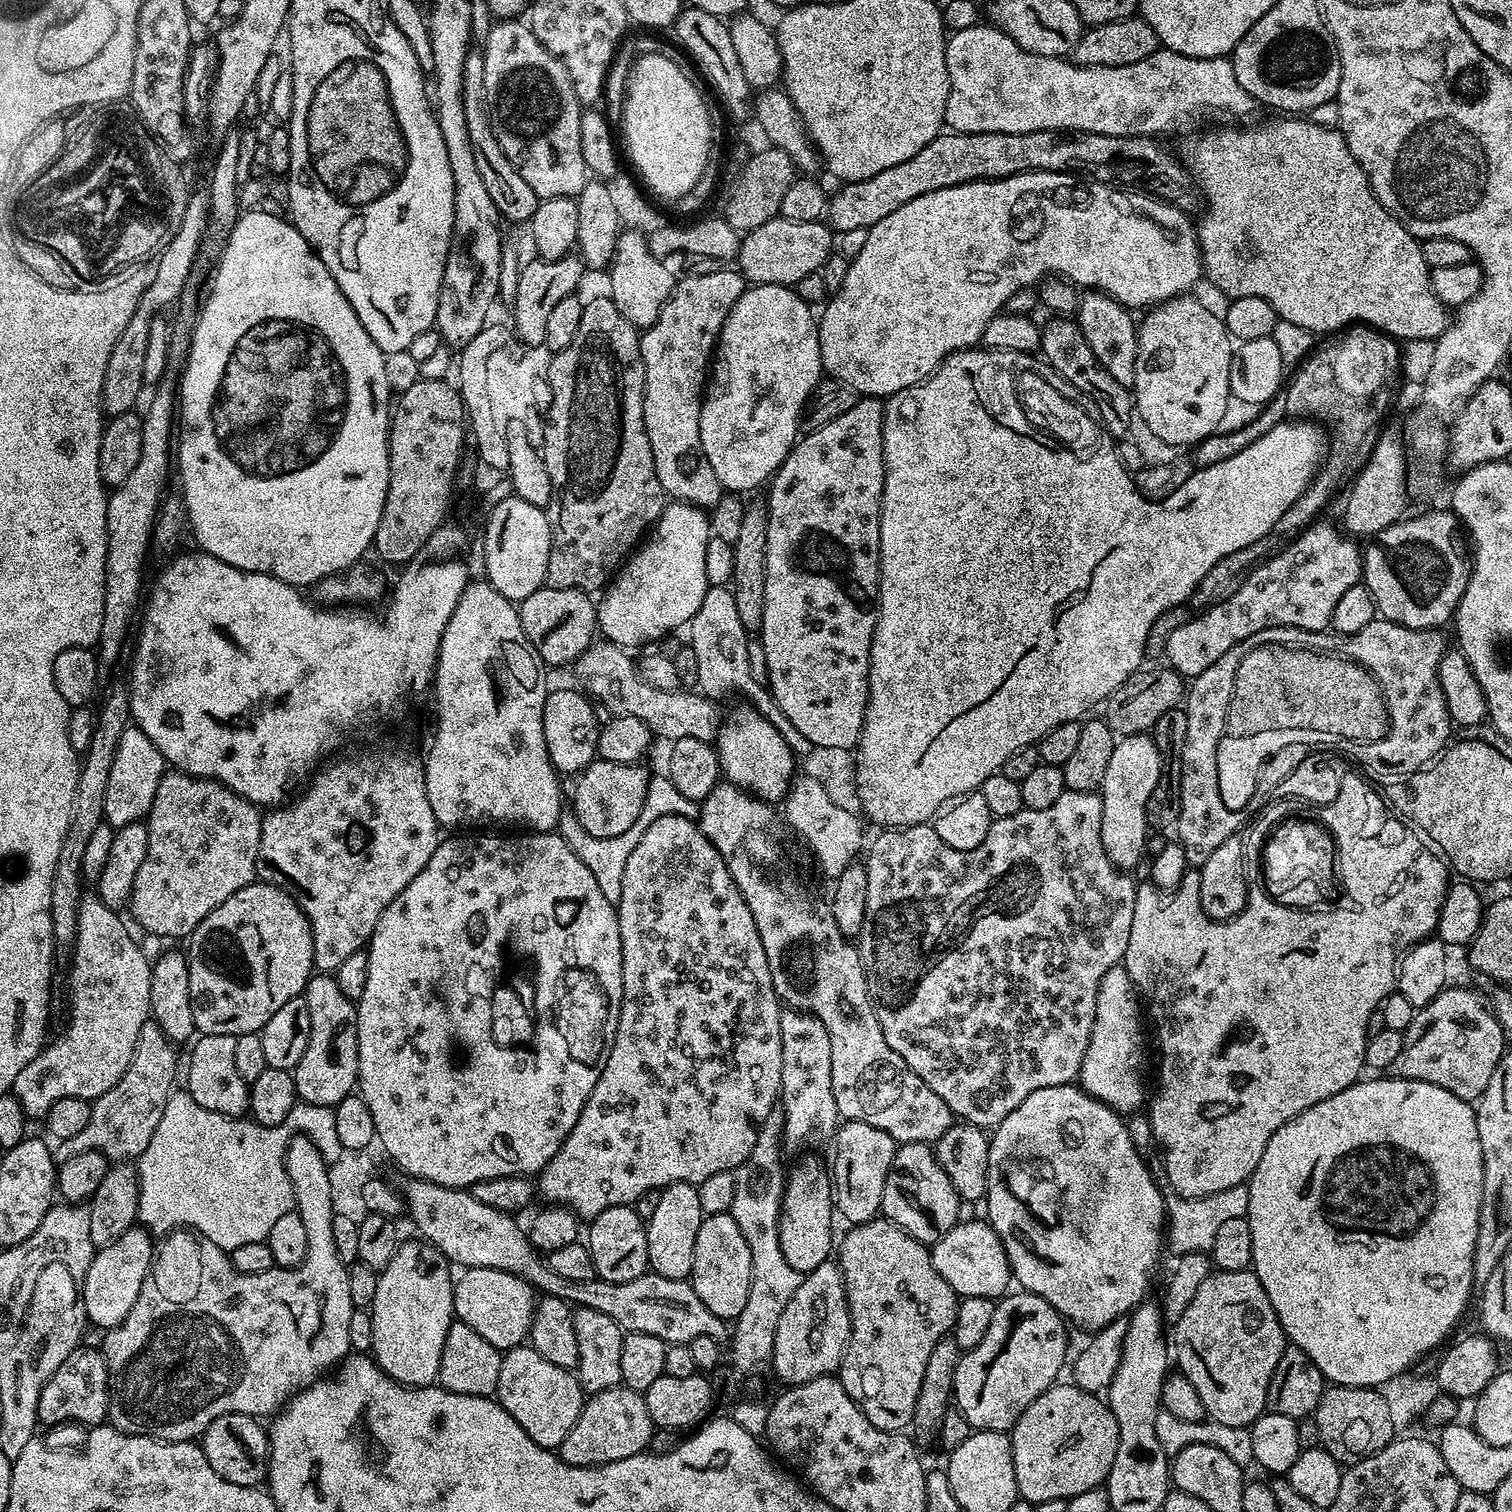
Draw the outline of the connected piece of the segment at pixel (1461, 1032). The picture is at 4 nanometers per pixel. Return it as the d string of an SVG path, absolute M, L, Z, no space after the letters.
M1445 987L1444 991L1438 994L1438 998L1434 998L1434 1002L1417 1011L1416 1017L1403 1032L1402 1054L1398 1054L1391 1071L1401 1080L1430 1082L1434 1086L1442 1086L1442 1090L1450 1090L1450 1094L1454 1094L1459 1100L1475 1102L1484 1093L1486 1085L1494 1075L1494 1066L1498 1066L1498 1062L1505 1056L1506 1041L1503 1027L1487 999L1484 1001L1472 988L1452 987Z

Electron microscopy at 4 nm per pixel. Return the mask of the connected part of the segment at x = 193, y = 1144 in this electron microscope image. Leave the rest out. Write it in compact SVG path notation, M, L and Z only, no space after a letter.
M186 1090L173 1091L171 1099L168 1100L166 1110L163 1111L162 1121L155 1128L154 1137L151 1138L149 1146L138 1157L138 1171L140 1173L140 1210L138 1220L141 1225L149 1233L167 1234L173 1230L191 1230L200 1232L206 1238L210 1238L210 1242L214 1242L214 1246L224 1249L225 1252L231 1254L238 1246L242 1246L246 1242L258 1242L259 1240L267 1241L270 1234L270 1226L274 1226L274 1222L278 1222L278 1218L282 1218L282 1214L293 1211L296 1199L294 1198L294 1190L290 1186L290 1178L286 1172L284 1159L286 1158L286 1150L288 1143L292 1137L303 1133L309 1136L311 1140L318 1146L318 1150L323 1154L325 1160L333 1162L338 1159L342 1151L338 1138L338 1130L334 1130L335 1111L326 1105L310 1105L303 1102L298 1102L290 1110L290 1114L286 1114L286 1122L282 1122L278 1126L262 1126L257 1124L251 1118L237 1118L234 1116L223 1116L217 1111L207 1110L204 1106L200 1106L194 1101L192 1095Z

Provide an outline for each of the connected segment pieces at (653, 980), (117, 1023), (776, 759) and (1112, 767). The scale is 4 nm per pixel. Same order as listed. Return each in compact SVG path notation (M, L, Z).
M682 816L660 817L657 821L647 827L646 832L638 841L638 846L630 853L630 858L626 861L626 868L622 875L622 898L616 914L618 926L620 927L620 937L622 938L622 1006L618 1014L618 1030L614 1034L614 1046L610 1050L610 1058L606 1058L606 1066L586 1106L582 1106L582 1114L578 1122L574 1122L574 1128L562 1142L558 1154L554 1154L552 1161L538 1173L538 1196L544 1199L549 1205L564 1205L571 1208L572 1211L580 1218L591 1218L602 1214L602 1210L610 1210L610 1206L622 1206L623 1204L635 1205L642 1194L653 1190L663 1190L678 1183L679 1180L687 1184L699 1185L706 1178L713 1174L722 1174L723 1172L732 1172L739 1168L746 1158L750 1158L750 1150L754 1150L756 1133L758 1125L766 1122L766 1118L777 1107L780 1099L780 1083L782 1082L782 1030L780 1029L780 1014L782 1011L782 1001L774 990L774 982L770 978L770 966L766 962L766 950L762 950L762 938L758 938L758 926L754 926L754 914L750 914L750 906L744 900L744 896L738 890L726 862L718 854L718 850L702 834L699 823L695 819L688 819Z
M91 895L81 899L80 909L77 910L77 936L70 951L72 969L68 972L68 1000L72 1003L68 1008L68 1025L53 1044L45 1043L32 1060L22 1066L10 1089L23 1106L27 1119L32 1122L43 1121L59 1099L76 1098L91 1102L106 1094L106 1090L110 1090L110 1086L126 1074L126 1066L130 1066L134 1058L138 1034L142 1034L142 1026L149 1020L152 1011L152 965L149 957L144 957L143 950L120 921L121 913L115 908L107 908L99 895Z
M751 706L736 708L723 717L720 730L716 734L714 747L720 760L720 771L727 783L751 792L757 800L769 802L783 801L794 779L792 767L797 767L798 760L792 748L778 734L778 730L758 710Z
M1134 735L1117 739L1114 754L1110 754L1110 763L1106 765L1106 778L1102 778L1098 795L1102 802L1102 846L1110 858L1110 862L1118 869L1132 870L1144 860L1146 845L1150 839L1150 829L1146 818L1146 802L1150 802L1150 794L1154 794L1154 786L1158 786L1162 775L1162 757L1158 746L1151 735Z

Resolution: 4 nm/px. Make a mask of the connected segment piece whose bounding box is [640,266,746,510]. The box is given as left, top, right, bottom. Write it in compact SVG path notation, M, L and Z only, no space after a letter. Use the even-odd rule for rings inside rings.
M728 266L719 270L700 270L697 273L697 276L688 276L685 280L677 279L670 298L662 306L662 314L658 314L649 328L640 332L640 353L644 363L644 425L650 438L650 450L654 454L654 470L665 494L673 501L712 510L720 500L722 489L718 474L714 474L714 469L710 462L706 462L706 454L702 450L700 405L704 402L706 381L710 376L710 365L720 339L720 331L730 310L734 310L734 302L738 302L743 294L746 281L739 271Z

